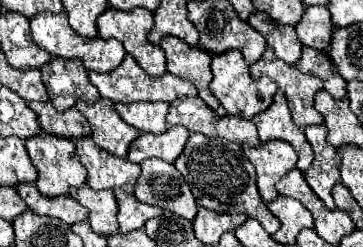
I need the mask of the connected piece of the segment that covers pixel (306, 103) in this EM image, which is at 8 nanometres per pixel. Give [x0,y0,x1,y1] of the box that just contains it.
[251,48,323,130]

